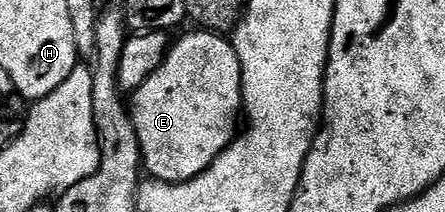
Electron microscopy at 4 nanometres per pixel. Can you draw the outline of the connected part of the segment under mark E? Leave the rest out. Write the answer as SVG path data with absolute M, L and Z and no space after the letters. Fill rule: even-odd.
M207 30L195 31L182 37L177 44L175 41L162 66L158 66L158 70L154 70L154 74L150 74L150 78L130 96L130 115L134 130L138 130L143 167L149 177L171 184L182 184L205 172L236 139L242 120L244 75L231 39Z

